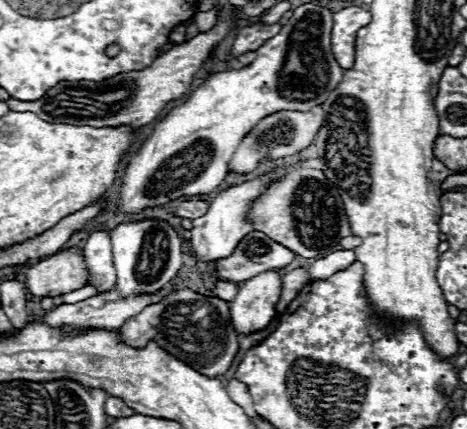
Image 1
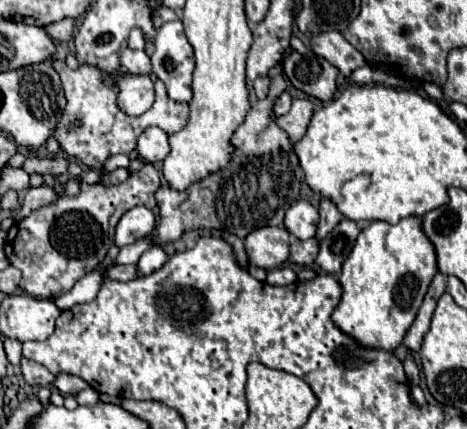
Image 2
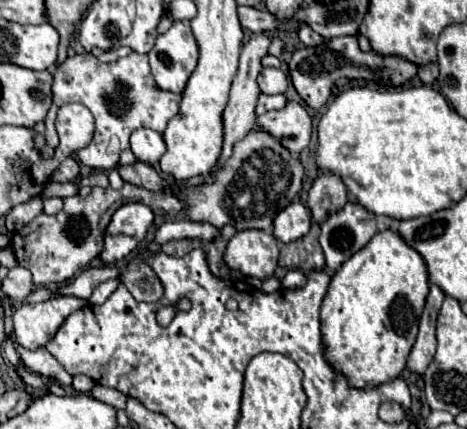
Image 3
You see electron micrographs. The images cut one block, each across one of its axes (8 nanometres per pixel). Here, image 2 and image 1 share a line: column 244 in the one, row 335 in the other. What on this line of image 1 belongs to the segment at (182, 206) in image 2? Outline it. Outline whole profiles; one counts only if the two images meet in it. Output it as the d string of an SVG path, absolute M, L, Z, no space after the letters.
M190 288L174 290L162 302L150 304L140 314L126 320L126 324L118 330L120 340L132 348L144 348L148 342L158 342L168 354L176 356L178 360L192 366L200 374L206 376L224 374L230 368L234 356L238 354L238 336L230 322L228 302L216 296L202 296Z

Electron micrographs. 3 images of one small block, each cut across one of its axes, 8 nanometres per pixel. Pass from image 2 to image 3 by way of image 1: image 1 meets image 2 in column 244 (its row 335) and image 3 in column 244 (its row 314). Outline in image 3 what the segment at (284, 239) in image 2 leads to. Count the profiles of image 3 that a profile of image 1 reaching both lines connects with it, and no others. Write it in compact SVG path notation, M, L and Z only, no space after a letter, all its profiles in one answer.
M242 230L228 242L224 260L234 270L264 280L266 276L274 274L278 266L278 256L278 240L272 232Z

